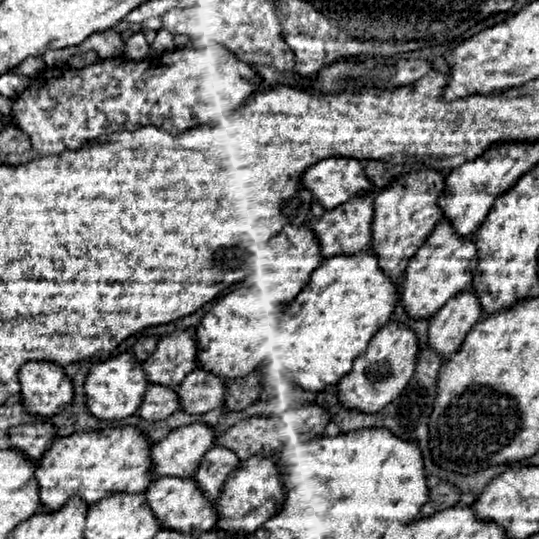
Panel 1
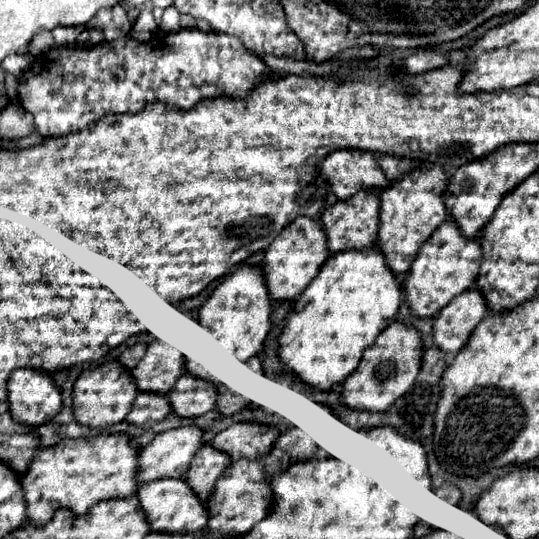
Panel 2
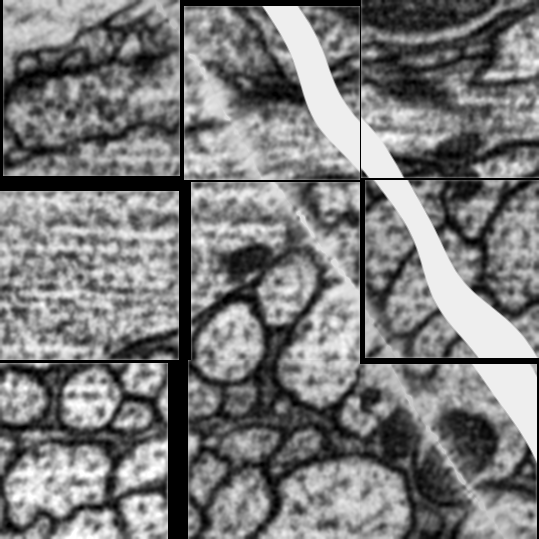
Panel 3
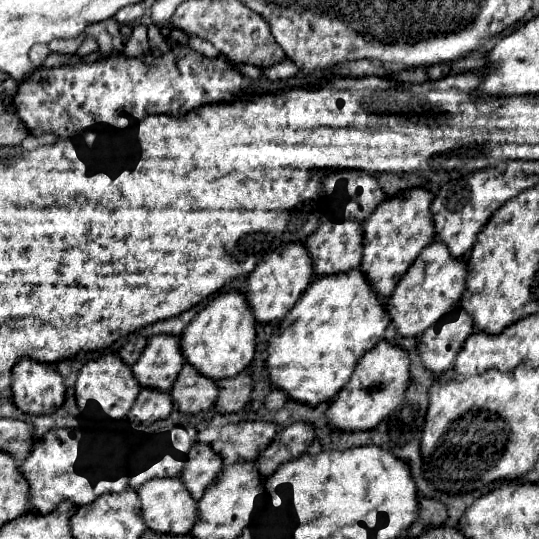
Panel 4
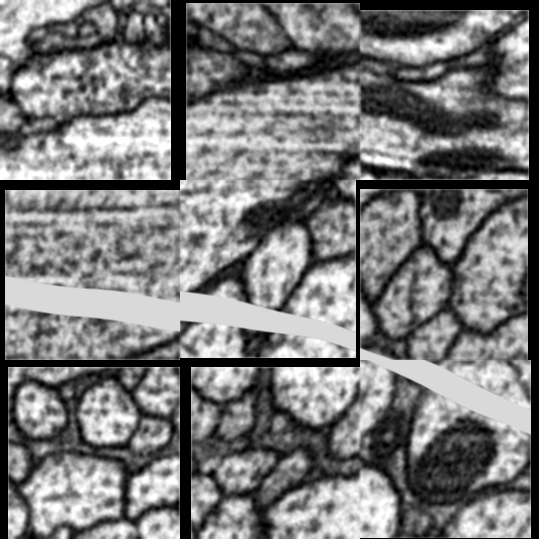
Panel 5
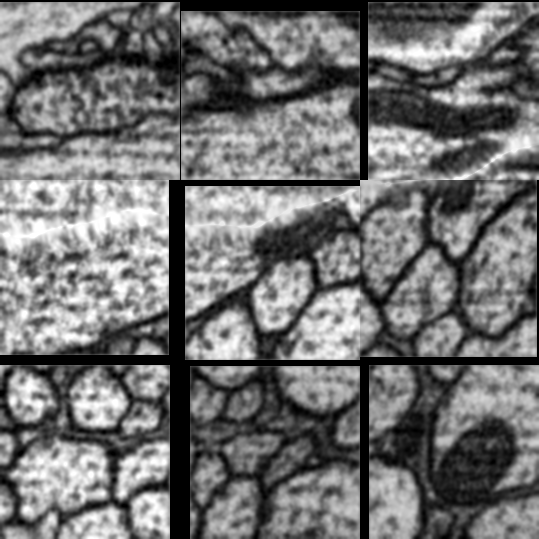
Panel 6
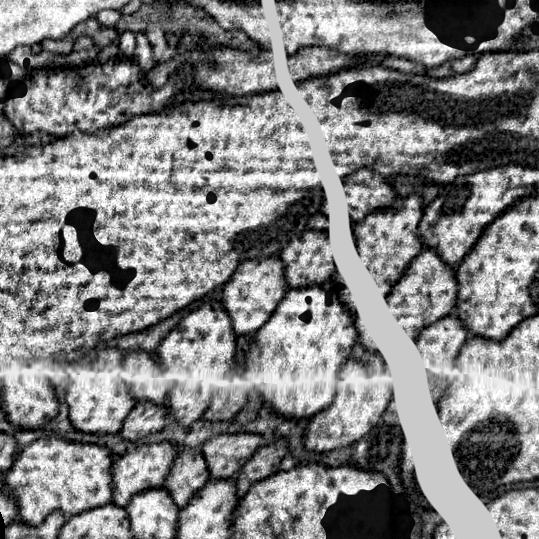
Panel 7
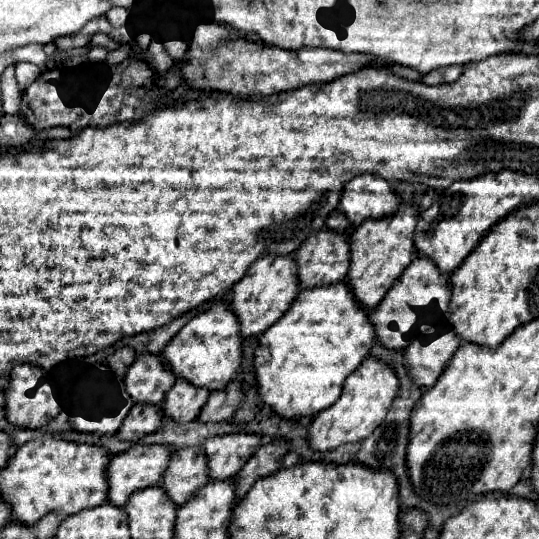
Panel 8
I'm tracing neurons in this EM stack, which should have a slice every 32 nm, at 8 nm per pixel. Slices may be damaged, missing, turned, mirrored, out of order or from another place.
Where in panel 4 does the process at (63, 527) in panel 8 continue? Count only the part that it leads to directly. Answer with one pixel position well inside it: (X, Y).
(112, 524)

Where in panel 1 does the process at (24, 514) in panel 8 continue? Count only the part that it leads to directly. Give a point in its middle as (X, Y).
(91, 464)

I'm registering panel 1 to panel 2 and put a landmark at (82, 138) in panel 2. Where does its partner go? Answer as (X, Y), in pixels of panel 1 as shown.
(78, 154)

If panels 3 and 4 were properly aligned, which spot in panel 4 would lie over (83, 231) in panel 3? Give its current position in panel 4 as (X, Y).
(94, 208)

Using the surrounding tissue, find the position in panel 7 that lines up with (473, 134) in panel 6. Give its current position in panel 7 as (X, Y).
(481, 125)

